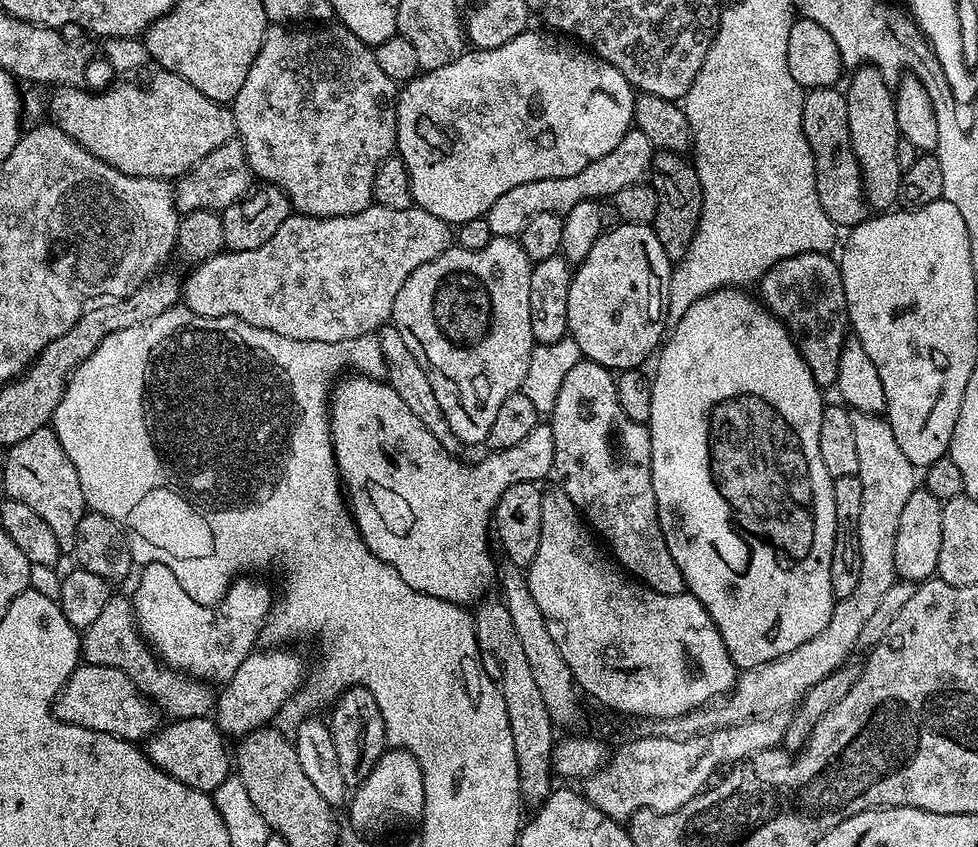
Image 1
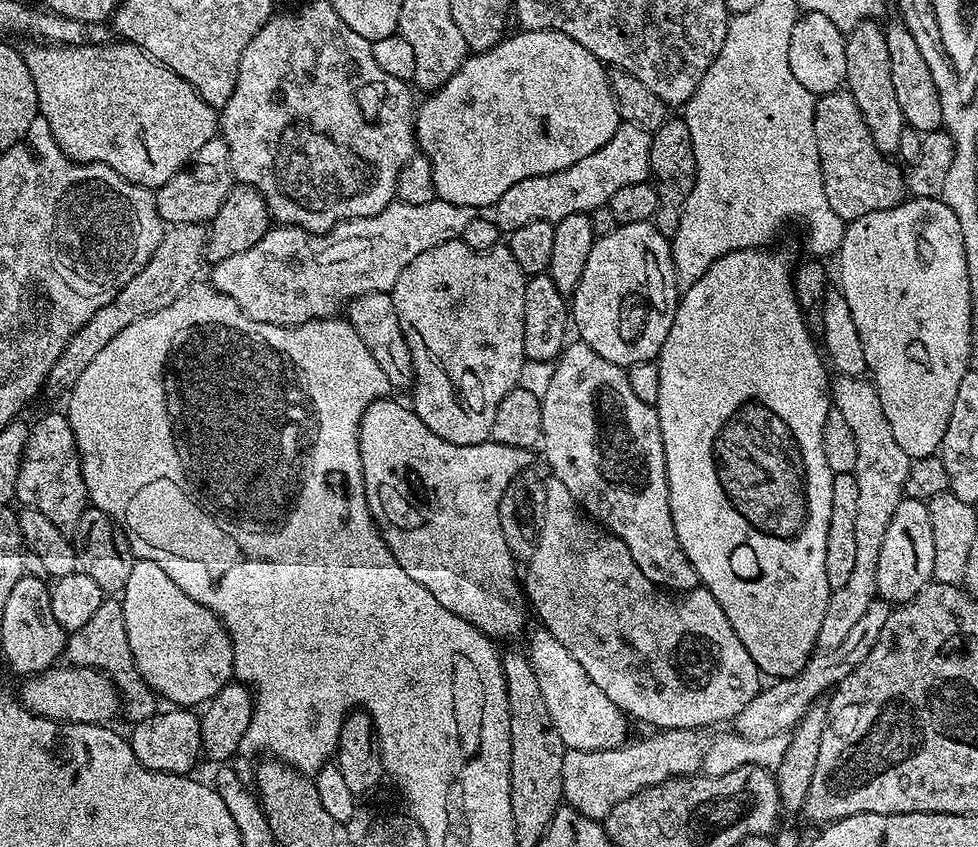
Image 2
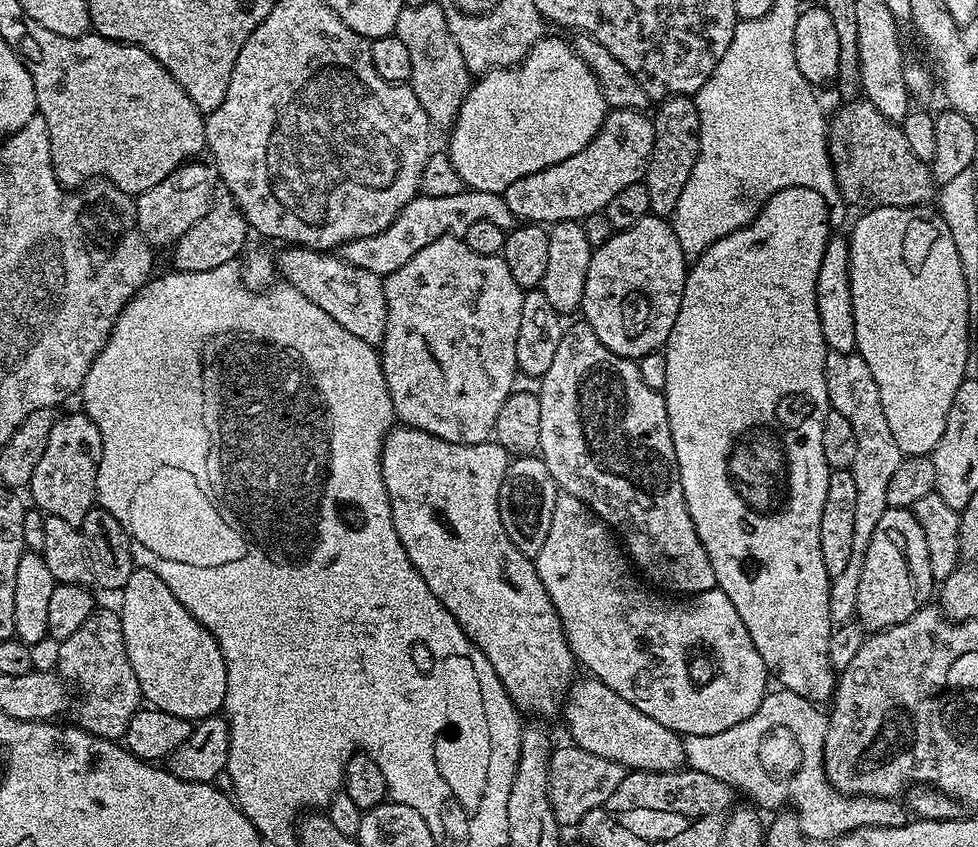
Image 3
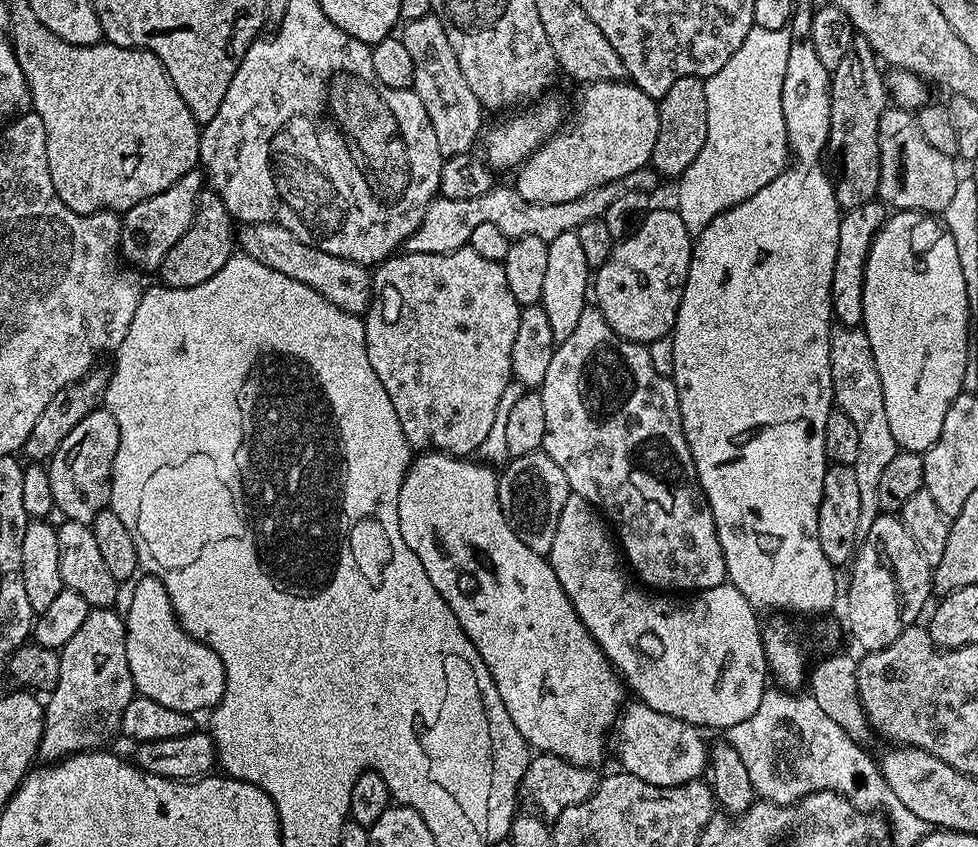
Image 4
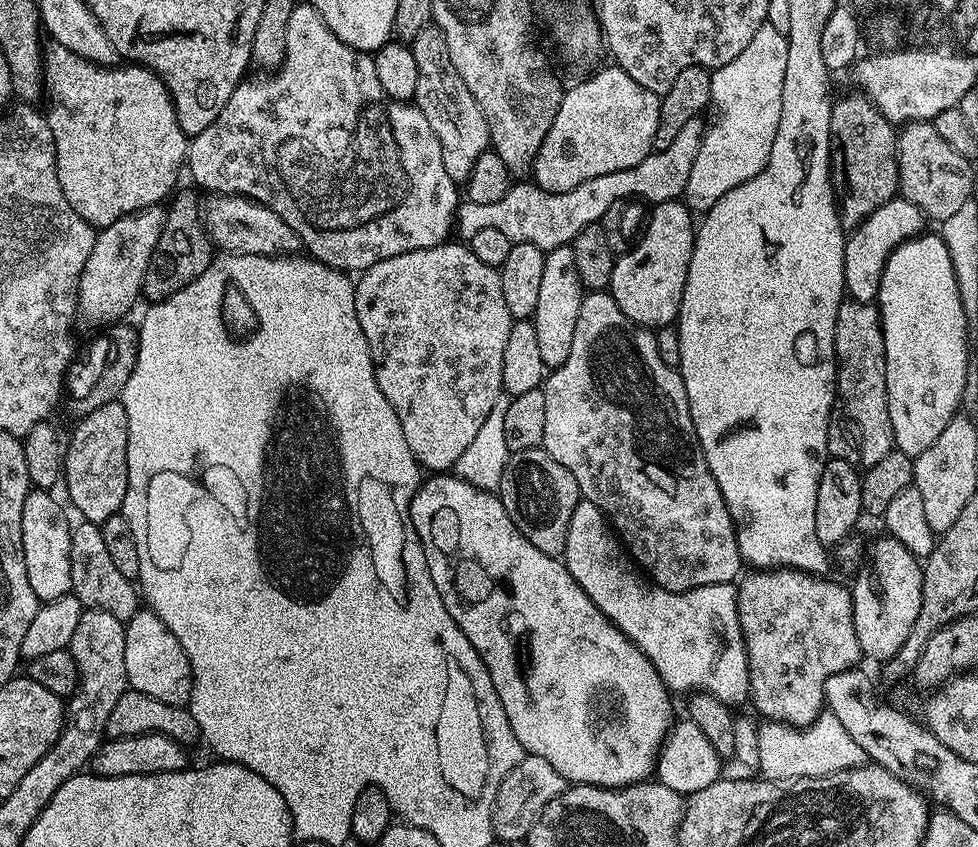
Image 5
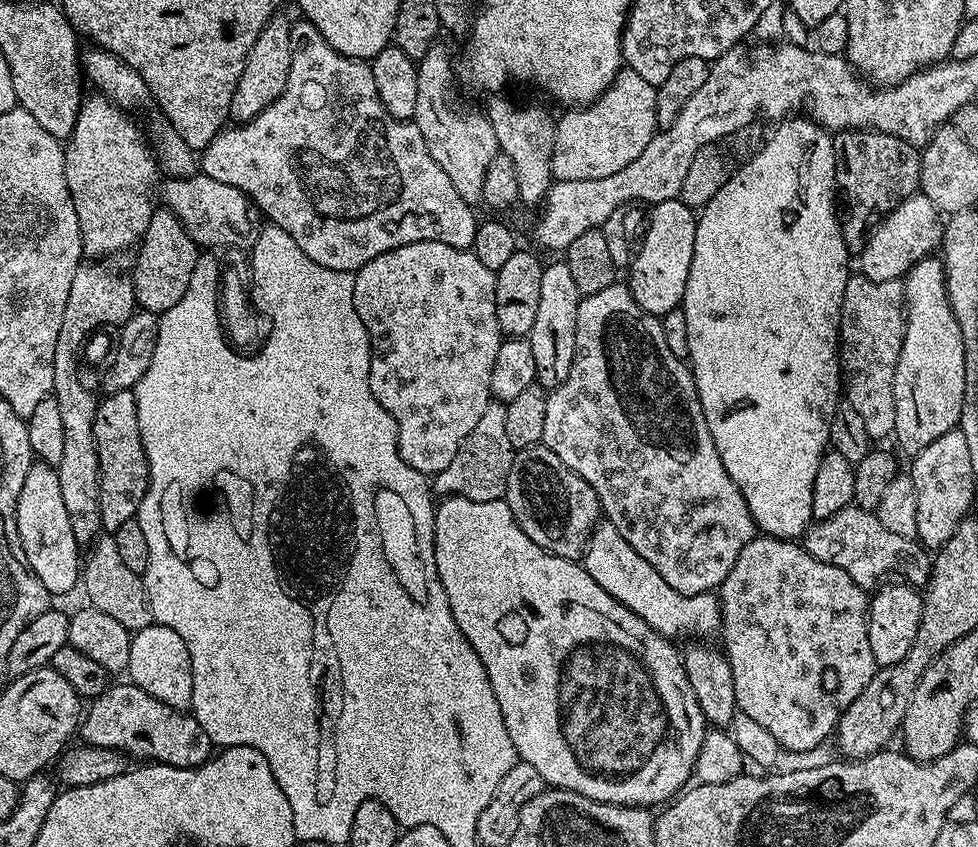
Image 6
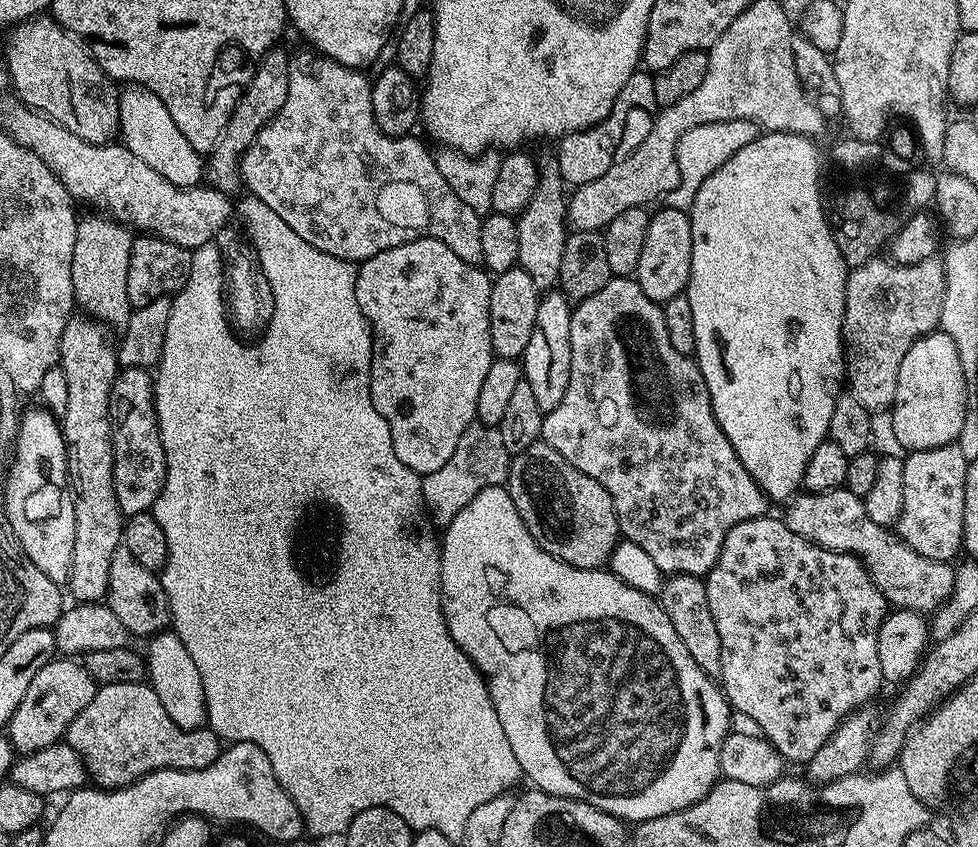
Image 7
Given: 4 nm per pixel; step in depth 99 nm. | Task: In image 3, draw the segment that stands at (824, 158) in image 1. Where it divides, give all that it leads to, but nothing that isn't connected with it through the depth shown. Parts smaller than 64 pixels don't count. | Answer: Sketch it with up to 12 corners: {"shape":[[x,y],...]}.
{"shape":[[866,99],[831,113],[845,205],[929,203],[931,167]]}

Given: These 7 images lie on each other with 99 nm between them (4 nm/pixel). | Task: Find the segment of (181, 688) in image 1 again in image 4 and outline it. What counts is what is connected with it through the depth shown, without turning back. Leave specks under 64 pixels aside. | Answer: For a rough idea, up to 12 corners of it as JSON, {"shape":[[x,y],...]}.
{"shape":[[124,616],[59,649],[39,759],[109,747],[136,687]]}

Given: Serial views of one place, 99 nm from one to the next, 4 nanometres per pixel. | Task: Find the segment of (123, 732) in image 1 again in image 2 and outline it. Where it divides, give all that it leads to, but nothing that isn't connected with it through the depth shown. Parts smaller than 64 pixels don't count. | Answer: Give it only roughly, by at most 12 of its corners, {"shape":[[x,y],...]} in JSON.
{"shape":[[65,663],[27,677],[20,703],[59,724],[111,725],[106,674]]}

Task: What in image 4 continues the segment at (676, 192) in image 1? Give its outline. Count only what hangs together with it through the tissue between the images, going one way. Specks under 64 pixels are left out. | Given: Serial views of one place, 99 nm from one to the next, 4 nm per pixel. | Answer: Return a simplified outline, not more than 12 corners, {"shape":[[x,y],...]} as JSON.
{"shape":[[678,78],[659,97],[650,161],[679,178],[706,142],[706,86]]}

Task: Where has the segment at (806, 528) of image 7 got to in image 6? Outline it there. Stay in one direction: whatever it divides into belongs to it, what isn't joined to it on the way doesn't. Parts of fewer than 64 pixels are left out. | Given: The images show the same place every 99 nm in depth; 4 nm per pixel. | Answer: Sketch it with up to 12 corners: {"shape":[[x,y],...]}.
{"shape":[[855,506],[817,520],[802,547],[872,590],[927,585],[929,553]]}

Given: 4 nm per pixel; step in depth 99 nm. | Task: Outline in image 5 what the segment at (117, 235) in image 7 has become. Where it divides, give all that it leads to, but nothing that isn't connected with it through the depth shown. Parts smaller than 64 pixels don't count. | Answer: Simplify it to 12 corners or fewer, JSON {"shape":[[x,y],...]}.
{"shape":[[52,42],[58,186],[99,230],[163,205],[190,137],[143,66]]}

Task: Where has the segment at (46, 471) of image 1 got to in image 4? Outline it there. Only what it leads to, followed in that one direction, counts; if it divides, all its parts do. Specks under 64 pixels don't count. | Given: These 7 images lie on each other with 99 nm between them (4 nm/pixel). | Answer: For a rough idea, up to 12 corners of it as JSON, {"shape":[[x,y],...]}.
{"shape":[[94,409],[47,461],[55,511],[109,507],[118,422]]}

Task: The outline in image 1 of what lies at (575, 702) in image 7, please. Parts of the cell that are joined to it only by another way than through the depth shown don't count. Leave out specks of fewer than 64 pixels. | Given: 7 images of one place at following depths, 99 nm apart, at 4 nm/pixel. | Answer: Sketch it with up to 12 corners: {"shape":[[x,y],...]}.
{"shape":[[380,378],[330,400],[357,533],[422,594],[493,583],[509,484],[553,471],[544,422],[463,464]]}

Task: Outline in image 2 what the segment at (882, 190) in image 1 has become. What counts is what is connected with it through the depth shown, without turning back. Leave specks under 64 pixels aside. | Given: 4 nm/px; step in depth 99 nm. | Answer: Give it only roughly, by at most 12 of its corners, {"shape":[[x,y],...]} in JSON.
{"shape":[[885,29],[847,33],[846,90],[885,154],[906,127]]}

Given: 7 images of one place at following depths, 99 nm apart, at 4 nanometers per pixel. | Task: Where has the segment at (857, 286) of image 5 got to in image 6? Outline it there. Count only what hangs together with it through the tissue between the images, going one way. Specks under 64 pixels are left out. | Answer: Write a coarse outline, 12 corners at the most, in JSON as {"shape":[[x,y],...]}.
{"shape":[[922,194],[903,200],[858,253],[870,282],[907,276],[944,242]]}

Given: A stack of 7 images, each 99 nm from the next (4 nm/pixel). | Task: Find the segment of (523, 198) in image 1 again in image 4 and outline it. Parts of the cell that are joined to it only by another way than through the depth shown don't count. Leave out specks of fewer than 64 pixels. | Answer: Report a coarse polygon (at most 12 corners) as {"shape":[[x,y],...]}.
{"shape":[[585,84],[572,124],[515,173],[526,202],[574,202],[649,167],[657,101]]}

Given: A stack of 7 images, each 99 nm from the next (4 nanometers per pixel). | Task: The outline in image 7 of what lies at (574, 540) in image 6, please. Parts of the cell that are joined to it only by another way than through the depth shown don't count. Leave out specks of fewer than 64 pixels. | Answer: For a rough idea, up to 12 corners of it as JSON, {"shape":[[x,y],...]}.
{"shape":[[537,442],[506,487],[526,530],[579,568],[621,539],[601,484]]}

